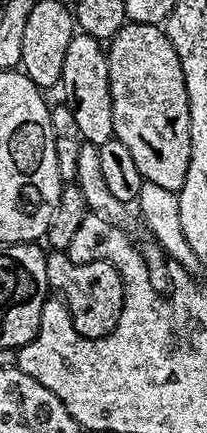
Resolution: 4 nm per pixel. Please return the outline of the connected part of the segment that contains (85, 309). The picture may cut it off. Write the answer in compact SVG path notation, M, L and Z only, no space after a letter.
M51 250L45 272L48 287L69 308L73 328L77 328L83 338L104 338L117 328L123 311L123 281L111 262L74 262L66 250Z

